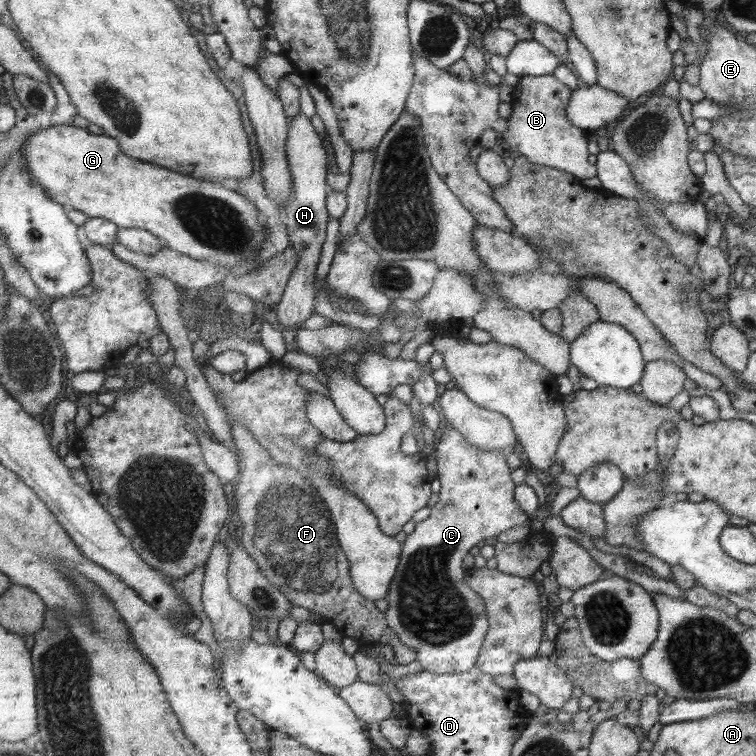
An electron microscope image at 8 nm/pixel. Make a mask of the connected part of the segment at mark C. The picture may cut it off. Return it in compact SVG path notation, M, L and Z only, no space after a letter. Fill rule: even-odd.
M445 424L442 425L441 436L434 449L436 479L440 482L438 500L430 507L427 518L416 522L413 531L404 539L396 575L385 596L388 608L384 618L388 628L396 633L399 640L416 652L416 660L423 671L451 674L467 672L475 666L485 632L488 631L484 600L469 589L467 582L463 582L463 570L459 570L459 564L473 546L480 545L486 538L497 537L511 526L529 525L529 517L513 499L513 482L509 478L509 466L501 451L488 451L469 444L454 427Z

